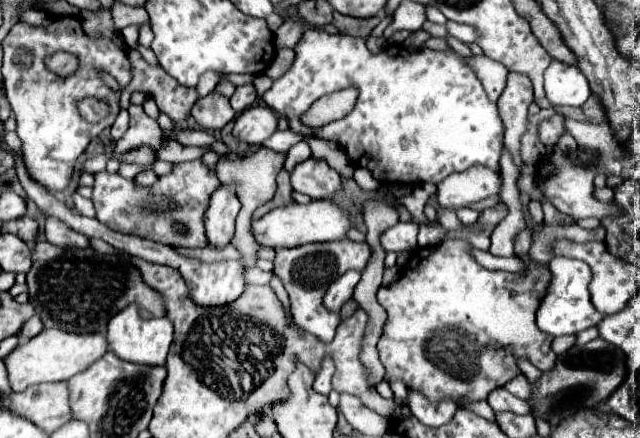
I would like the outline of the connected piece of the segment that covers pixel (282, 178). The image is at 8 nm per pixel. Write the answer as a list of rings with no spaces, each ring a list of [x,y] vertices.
[[[282,170],[278,174],[278,190],[274,194],[274,198],[270,202],[266,202],[264,206],[256,208],[254,212],[254,218],[260,218],[264,212],[270,212],[272,208],[278,208],[278,206],[288,206],[288,204],[294,204],[294,198],[292,198],[292,186],[290,186],[290,176],[286,170]]]

